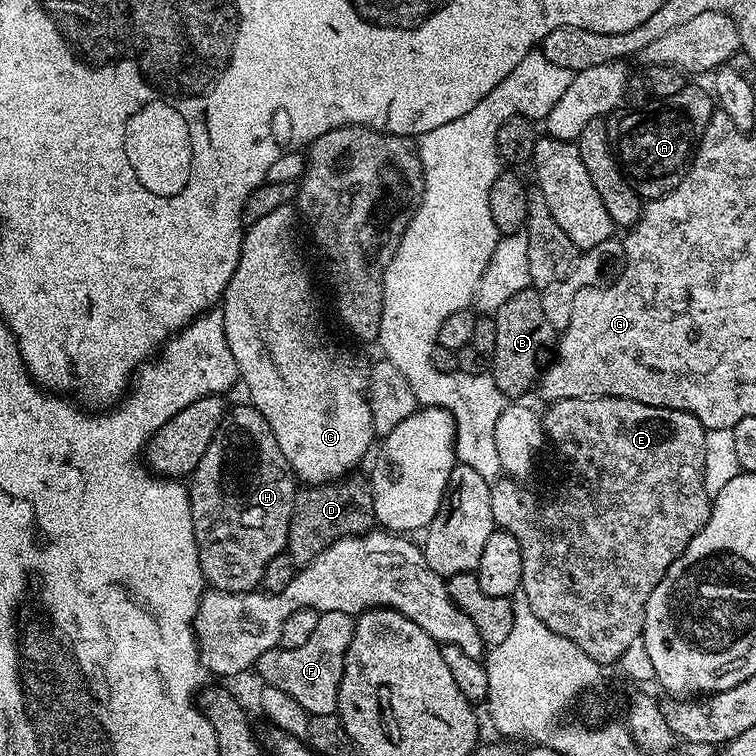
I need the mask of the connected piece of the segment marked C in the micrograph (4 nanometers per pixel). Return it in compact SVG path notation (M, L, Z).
M283 204L266 218L247 225L238 266L222 297L222 311L226 342L234 362L238 362L240 380L248 387L247 399L270 422L270 430L274 430L274 438L278 438L278 446L282 446L282 454L286 454L297 481L311 486L330 484L355 473L364 455L373 451L377 435L368 401L369 369L354 353L339 348L324 333L312 297L312 280L296 245L296 220L298 224L297 209Z

